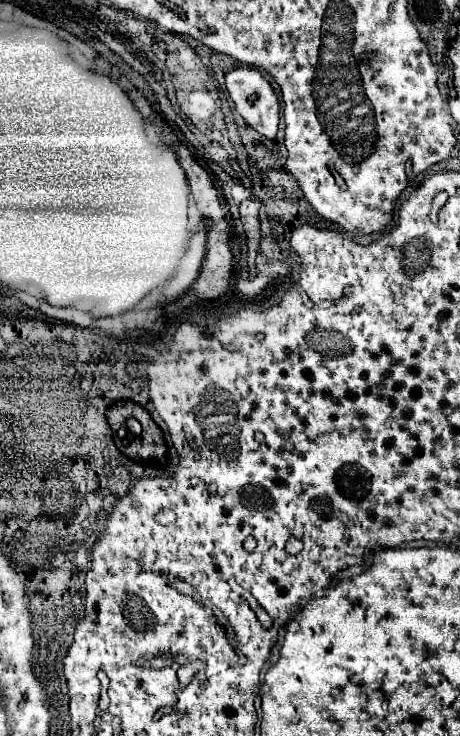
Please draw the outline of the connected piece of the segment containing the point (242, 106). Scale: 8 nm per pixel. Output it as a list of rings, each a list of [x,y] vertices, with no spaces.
[[[238,66],[226,74],[226,88],[238,114],[262,136],[276,138],[280,102],[260,70]]]

